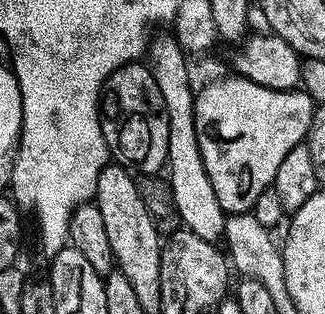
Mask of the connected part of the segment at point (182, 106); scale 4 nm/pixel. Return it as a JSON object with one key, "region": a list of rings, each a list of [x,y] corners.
{"region":[[[155,34],[148,43],[148,66],[156,85],[160,85],[160,97],[164,97],[164,105],[168,113],[168,153],[166,154],[166,167],[168,182],[174,198],[174,210],[177,211],[181,224],[189,231],[196,233],[210,242],[219,242],[226,231],[227,214],[216,201],[216,189],[212,189],[212,181],[208,181],[208,173],[204,169],[204,157],[200,157],[200,145],[196,141],[196,121],[194,120],[195,88],[190,88],[190,67],[188,56],[180,49],[180,45],[174,40],[173,34]]]}

